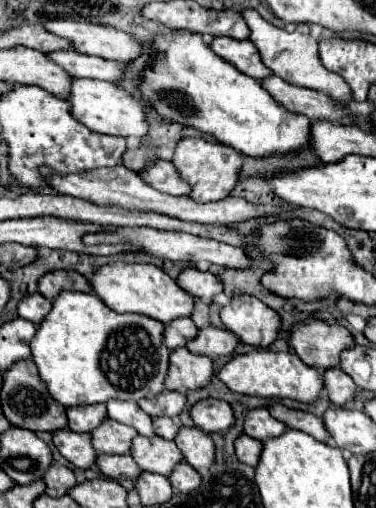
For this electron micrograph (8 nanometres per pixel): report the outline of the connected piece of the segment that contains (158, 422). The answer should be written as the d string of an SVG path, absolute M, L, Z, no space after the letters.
M153 418L153 424L155 424L155 430L161 438L165 440L173 440L181 428L181 424L177 424L175 420L171 418Z

